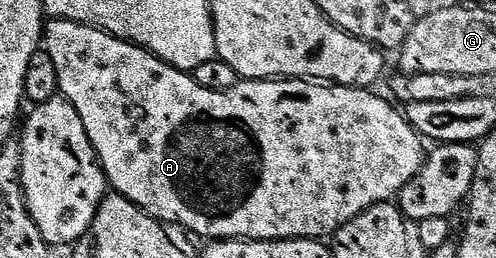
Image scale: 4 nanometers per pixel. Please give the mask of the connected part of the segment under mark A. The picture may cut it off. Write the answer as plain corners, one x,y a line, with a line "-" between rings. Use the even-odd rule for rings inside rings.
47,19
44,24
44,50
56,66
58,91
80,114
84,130
92,142
102,163
107,185
117,195
128,198
140,210
144,210
153,220
163,225
179,224
198,236
207,236
207,241
216,240
316,240
333,237
334,231
356,218
364,210
377,204
393,201
402,187
422,169
424,151
423,137
407,122
403,109
395,106
389,99
377,96
377,91
369,88
345,88
339,84
311,82
308,80
242,80
232,90
217,92
204,90
193,75
168,66
151,52
137,48
126,40
116,38
107,32
89,28
67,20

